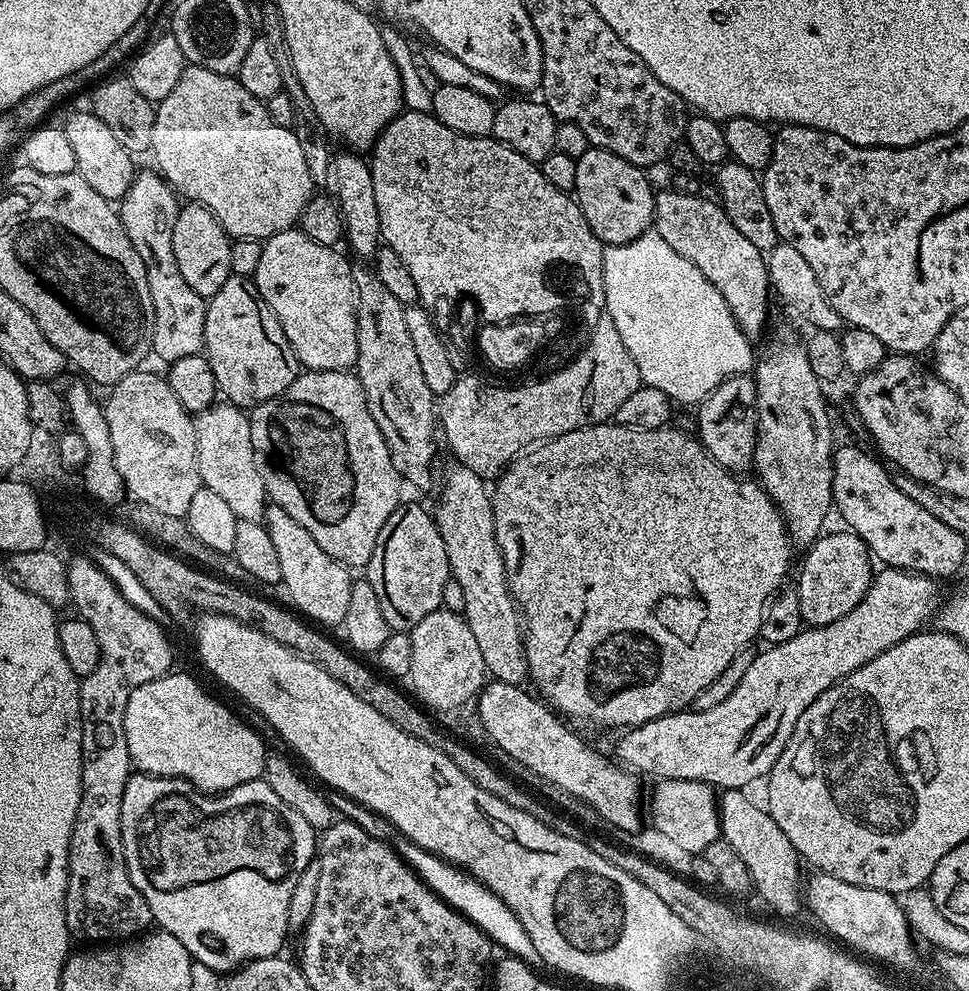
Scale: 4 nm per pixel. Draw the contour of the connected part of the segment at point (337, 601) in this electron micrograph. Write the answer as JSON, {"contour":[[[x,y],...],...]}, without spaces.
{"contour":[[[269,503],[264,509],[262,523],[270,534],[270,542],[274,542],[274,551],[278,553],[278,566],[282,570],[280,584],[292,599],[291,607],[301,617],[317,625],[343,625],[354,579],[350,569],[342,562],[330,558],[330,554],[326,554],[326,550],[322,550],[322,546],[314,542],[314,537],[299,522],[294,522],[294,518],[290,518],[282,506]]]}

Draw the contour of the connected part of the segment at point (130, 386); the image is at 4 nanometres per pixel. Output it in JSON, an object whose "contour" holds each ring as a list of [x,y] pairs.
{"contour":[[[137,370],[111,385],[104,417],[114,442],[114,462],[122,474],[127,495],[133,501],[154,506],[162,514],[187,517],[190,498],[202,487],[196,461],[196,425],[174,398],[163,375]]]}

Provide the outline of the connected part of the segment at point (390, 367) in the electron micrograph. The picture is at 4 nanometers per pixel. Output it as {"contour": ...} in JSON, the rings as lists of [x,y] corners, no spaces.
{"contour":[[[353,267],[352,286],[356,289],[356,325],[358,326],[358,358],[354,365],[354,375],[362,382],[362,390],[366,394],[366,402],[374,422],[378,422],[378,430],[382,430],[382,438],[392,455],[392,461],[396,467],[396,472],[400,475],[401,481],[417,484],[418,487],[424,488],[432,480],[432,463],[436,460],[436,436],[438,440],[438,404],[434,399],[430,386],[426,386],[426,378],[422,378],[422,369],[416,357],[414,346],[410,339],[408,327],[406,327],[406,314],[404,313],[405,305],[394,298],[394,294],[389,294],[385,284],[378,279],[378,274],[371,268]]]}

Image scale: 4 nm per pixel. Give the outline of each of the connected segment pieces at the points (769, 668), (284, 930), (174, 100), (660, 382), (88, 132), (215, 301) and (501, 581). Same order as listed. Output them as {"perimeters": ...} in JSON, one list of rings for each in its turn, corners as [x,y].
{"perimeters":[[[[881,567],[873,575],[872,585],[866,590],[862,602],[850,610],[850,614],[842,614],[838,622],[830,622],[821,628],[805,627],[790,642],[782,642],[757,651],[754,662],[750,662],[746,674],[742,674],[742,682],[734,686],[734,694],[726,698],[726,702],[718,702],[711,710],[681,710],[660,716],[636,728],[627,729],[620,740],[620,756],[618,760],[623,767],[637,773],[662,780],[697,780],[706,782],[717,790],[729,788],[747,789],[747,784],[755,780],[763,781],[771,772],[774,762],[786,750],[786,742],[790,742],[790,734],[794,734],[794,726],[798,726],[798,718],[832,684],[837,684],[844,676],[854,674],[866,662],[878,658],[890,646],[902,642],[907,636],[915,636],[925,627],[928,619],[935,617],[942,596],[936,593],[937,581],[931,576],[922,576],[919,572],[903,572],[901,568]]],[[[129,775],[122,794],[120,837],[128,880],[146,898],[153,921],[174,934],[195,963],[228,974],[249,960],[281,955],[280,947],[290,936],[286,922],[290,894],[294,894],[302,870],[317,855],[318,832],[298,810],[290,810],[262,778],[234,786],[229,792],[205,794],[189,780]]],[[[195,66],[185,67],[182,78],[178,78],[178,86],[174,86],[174,90],[165,100],[156,104],[154,138],[152,139],[150,156],[156,159],[157,165],[155,164],[155,167],[160,175],[172,185],[173,192],[183,197],[185,201],[200,204],[206,210],[210,210],[210,214],[214,214],[214,218],[218,218],[221,226],[228,231],[228,235],[238,240],[259,240],[263,242],[269,240],[274,234],[293,227],[299,221],[306,202],[311,200],[314,195],[314,189],[312,189],[314,178],[310,174],[310,169],[306,166],[306,157],[302,155],[302,142],[298,142],[298,138],[291,128],[278,126],[278,122],[274,122],[274,118],[270,118],[267,103],[254,98],[254,94],[250,94],[250,90],[242,87],[235,75],[223,76],[214,70]]],[[[649,230],[643,236],[639,236],[636,240],[631,240],[628,244],[614,244],[604,249],[604,298],[603,307],[606,306],[606,315],[612,319],[614,326],[618,326],[618,334],[622,334],[622,342],[626,342],[626,350],[630,350],[630,354],[634,358],[634,362],[640,371],[640,379],[645,385],[654,390],[662,390],[662,394],[666,394],[668,399],[680,404],[699,405],[700,401],[705,400],[707,396],[722,382],[726,382],[726,378],[731,376],[743,376],[753,367],[754,364],[754,348],[750,345],[749,337],[744,335],[744,331],[738,326],[738,322],[730,314],[730,308],[726,306],[726,302],[722,298],[722,294],[718,294],[718,290],[708,281],[702,274],[702,270],[698,270],[698,266],[694,266],[685,256],[680,256],[674,250],[670,250],[670,246],[666,246],[666,242],[655,232]]],[[[91,110],[74,113],[68,121],[63,121],[62,127],[66,138],[70,138],[76,171],[80,176],[86,178],[86,182],[90,182],[90,186],[98,190],[102,198],[113,202],[123,200],[138,171],[137,165],[132,165],[133,153],[124,149],[122,142],[118,142],[117,136],[111,132],[110,126],[106,126],[106,122],[102,122],[102,118],[95,116]]],[[[229,276],[222,290],[210,297],[202,352],[208,357],[210,370],[214,370],[223,399],[241,410],[257,408],[262,402],[282,395],[302,368],[278,318],[246,276]]],[[[453,466],[444,476],[444,489],[440,492],[440,505],[434,508],[434,519],[446,542],[446,558],[451,579],[460,587],[464,599],[462,615],[482,650],[482,662],[492,680],[523,685],[524,675],[530,672],[526,655],[526,640],[522,635],[522,616],[508,589],[502,554],[498,550],[492,498],[485,477],[474,470]]]]}

